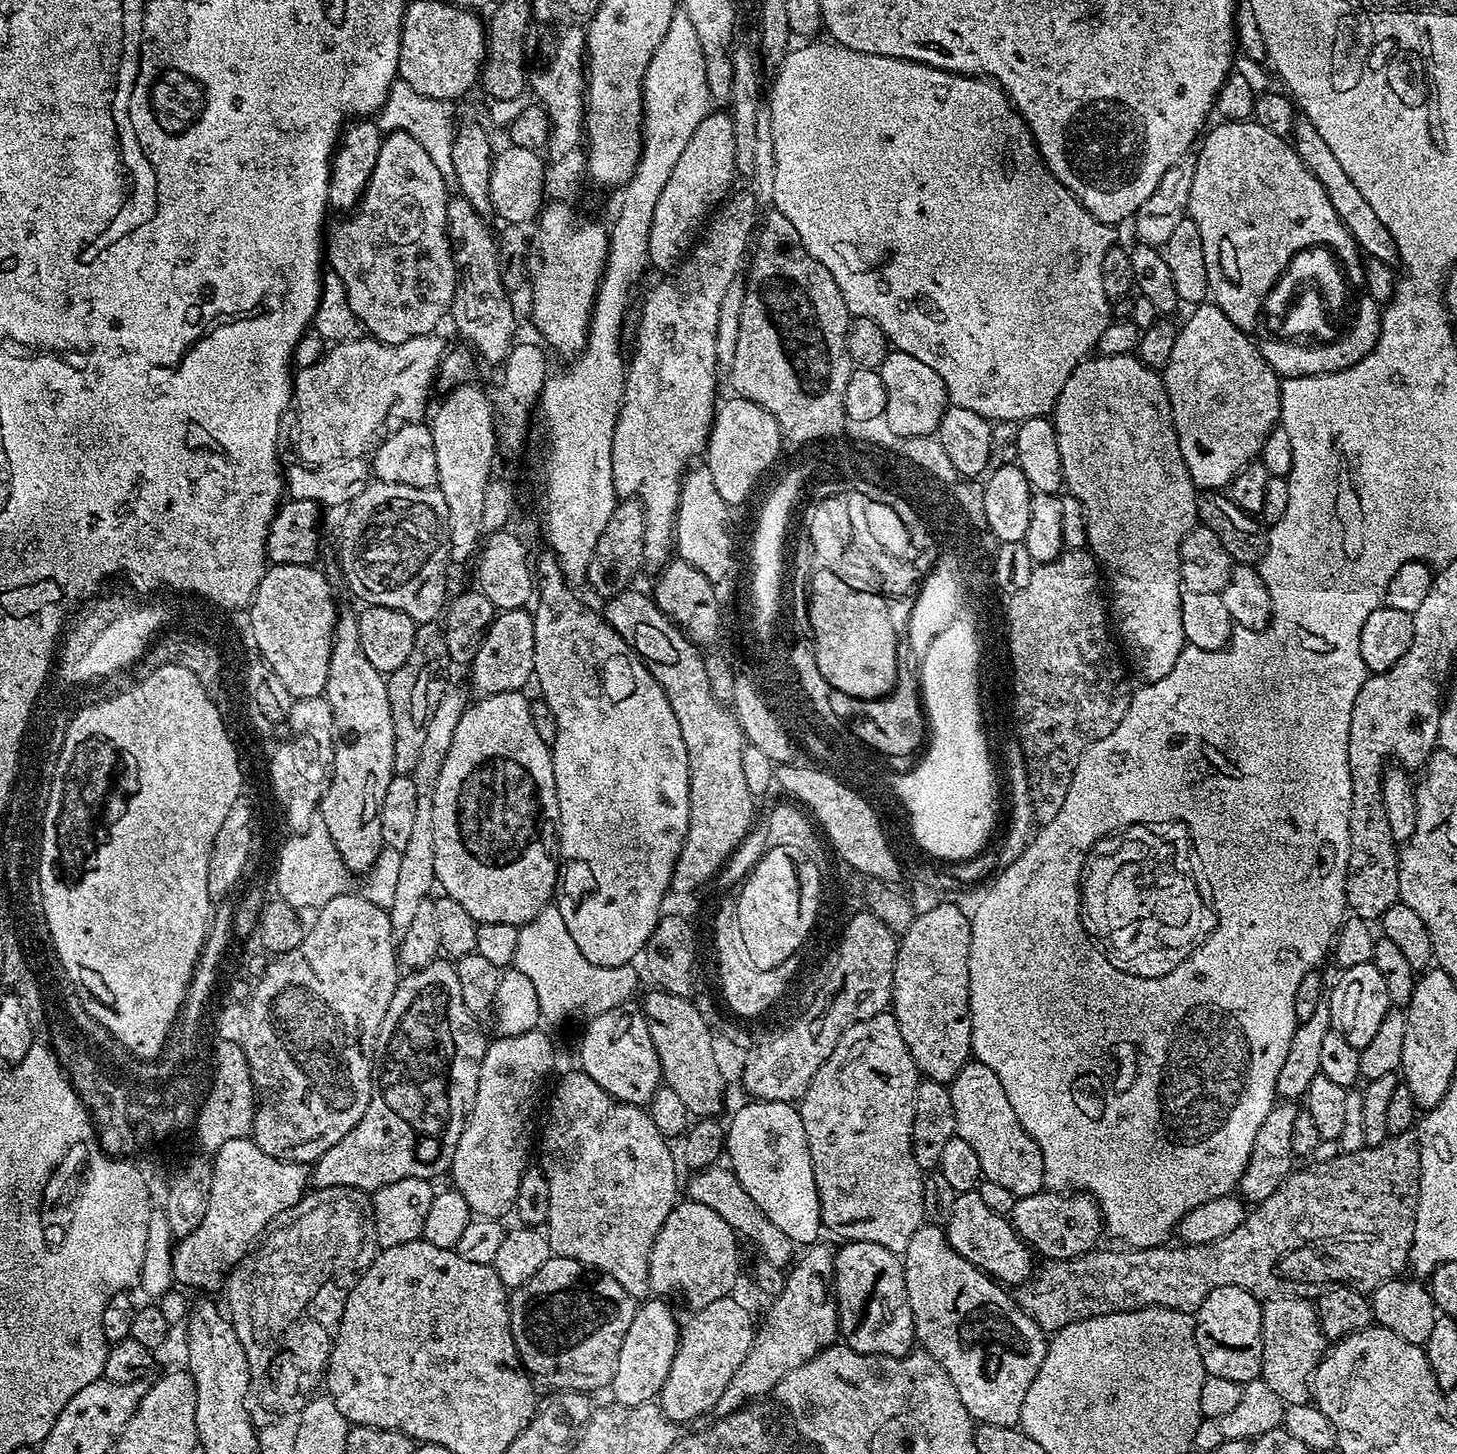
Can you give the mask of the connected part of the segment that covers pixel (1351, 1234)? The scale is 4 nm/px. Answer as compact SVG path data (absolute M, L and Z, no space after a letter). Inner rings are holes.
M1392 1134L1388 1139L1380 1144L1372 1144L1368 1148L1360 1148L1357 1152L1344 1152L1341 1156L1332 1156L1329 1160L1324 1160L1321 1164L1316 1164L1313 1168L1297 1167L1291 1176L1282 1182L1282 1186L1265 1200L1259 1201L1247 1213L1245 1220L1236 1230L1226 1234L1218 1241L1209 1244L1179 1246L1161 1246L1159 1248L1137 1248L1135 1250L1120 1250L1124 1252L1100 1252L1093 1250L1085 1256L1075 1256L1069 1260L1049 1260L1043 1266L1044 1269L1037 1271L1024 1284L1015 1289L1016 1304L1046 1334L1055 1334L1070 1326L1076 1320L1085 1320L1091 1316L1101 1316L1111 1312L1133 1312L1135 1308L1169 1308L1175 1312L1195 1313L1200 1307L1200 1303L1218 1286L1238 1286L1258 1298L1272 1298L1277 1294L1304 1294L1307 1288L1312 1288L1315 1284L1320 1286L1339 1286L1342 1288L1353 1288L1365 1294L1371 1294L1375 1288L1385 1284L1387 1280L1397 1279L1401 1275L1403 1268L1409 1267L1408 1259L1410 1250L1414 1242L1414 1230L1416 1226L1416 1211L1420 1201L1420 1146L1417 1137L1412 1134Z

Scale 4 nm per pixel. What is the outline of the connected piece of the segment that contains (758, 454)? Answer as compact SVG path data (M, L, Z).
M737 395L731 399L717 407L716 421L708 435L706 467L714 478L718 494L722 494L728 505L737 506L751 494L756 479L775 462L776 455L777 458L781 455L782 439L778 422L762 410L762 406Z

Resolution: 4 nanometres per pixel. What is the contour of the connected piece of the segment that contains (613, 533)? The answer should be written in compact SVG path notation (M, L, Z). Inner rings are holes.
M631 498L619 501L606 522L606 527L602 530L602 535L598 537L598 546L594 546L594 558L590 558L588 565L586 582L592 586L593 590L604 596L611 598L629 591L636 580L636 575L642 569L645 548L645 512L640 501Z

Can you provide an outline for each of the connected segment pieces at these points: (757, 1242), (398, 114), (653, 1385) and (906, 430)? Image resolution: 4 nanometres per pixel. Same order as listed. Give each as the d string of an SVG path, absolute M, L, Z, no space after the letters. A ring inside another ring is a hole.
M717 1162L711 1168L691 1173L687 1178L689 1179L687 1199L693 1204L710 1206L710 1210L714 1210L714 1214L718 1214L718 1218L722 1218L722 1222L730 1225L737 1237L744 1239L745 1236L760 1251L759 1259L770 1262L770 1266L783 1269L787 1269L793 1263L794 1245L792 1240L786 1238L786 1234L782 1234L782 1230L778 1230L778 1226L774 1226L774 1222L770 1222L770 1218L766 1218L766 1214L762 1214L762 1210L758 1210L758 1206L754 1206L754 1198L750 1198L750 1194L746 1194L746 1190L742 1190L742 1182L738 1182L731 1167Z
M397 78L388 92L386 102L381 106L378 115L375 117L376 124L380 127L381 133L405 132L430 154L434 166L442 174L445 184L452 186L456 183L454 172L454 140L458 119L456 120L457 105L450 100L439 100L438 98L426 98L426 94L418 94L414 86L406 81Z
M648 1298L637 1307L634 1322L630 1322L630 1330L626 1330L626 1338L622 1338L622 1350L618 1350L618 1366L614 1370L614 1378L610 1385L611 1399L622 1406L638 1406L655 1401L666 1382L666 1374L670 1374L676 1348L680 1345L681 1325L676 1325L676 1316L667 1308L660 1298Z
M895 350L889 351L878 371L886 386L884 418L894 434L902 437L933 435L939 429L940 420L950 406L948 391L942 378L938 378L938 374L934 374L934 370L926 366L926 362Z

